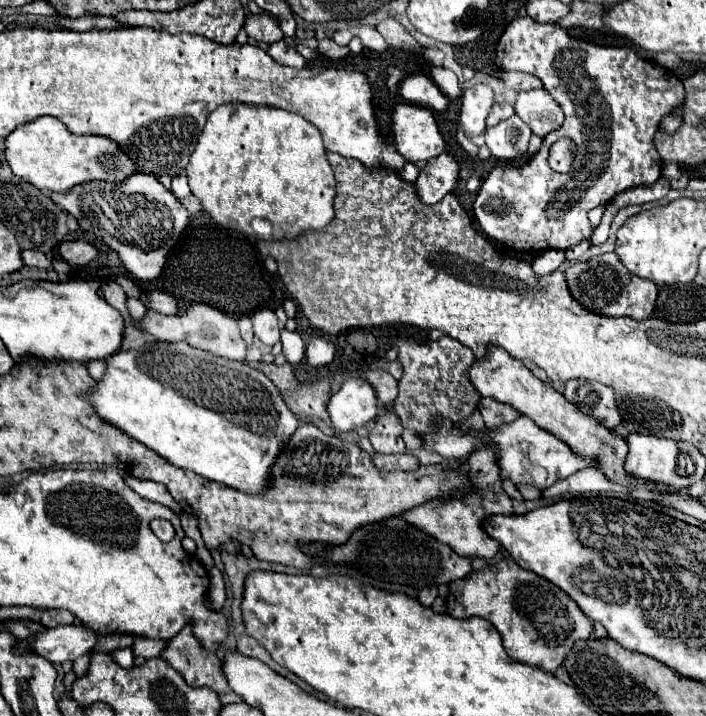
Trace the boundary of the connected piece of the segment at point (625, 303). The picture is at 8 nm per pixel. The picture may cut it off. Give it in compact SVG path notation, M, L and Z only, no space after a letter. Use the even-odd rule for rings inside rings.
M615 252L593 256L589 260L577 262L571 268L565 270L567 286L571 296L581 302L583 308L589 312L597 312L601 316L629 316L633 320L645 320L651 316L655 308L655 298L657 298L657 286L649 280L641 280L633 276L617 258Z

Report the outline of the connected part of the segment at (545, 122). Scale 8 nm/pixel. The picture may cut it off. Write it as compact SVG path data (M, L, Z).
M545 88L519 92L515 112L531 128L531 132L541 138L563 124L563 110Z

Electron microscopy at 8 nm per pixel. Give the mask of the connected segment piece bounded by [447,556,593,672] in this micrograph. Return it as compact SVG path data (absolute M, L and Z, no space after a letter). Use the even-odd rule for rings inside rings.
M509 556L499 564L491 564L449 584L447 614L455 618L481 616L489 620L501 634L503 648L513 660L543 668L545 672L555 672L573 650L573 644L577 640L589 640L593 634L593 622L567 592L535 572L519 568ZM545 638L557 638L557 646L549 646Z

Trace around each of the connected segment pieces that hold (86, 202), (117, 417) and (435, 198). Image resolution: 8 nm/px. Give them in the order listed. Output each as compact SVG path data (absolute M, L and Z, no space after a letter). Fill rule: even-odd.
M135 172L121 184L91 180L73 186L73 190L49 194L49 198L77 218L85 232L95 234L101 242L113 248L123 266L139 280L155 280L161 274L165 256L177 244L189 222L189 212L179 204L173 192L165 190L155 176L145 172ZM143 230L149 230L149 240L147 236L143 240Z
M147 342L137 350L117 352L105 360L107 372L89 394L97 416L145 444L169 464L217 480L241 492L267 490L267 476L279 446L287 444L297 430L297 416L285 406L277 386L247 362L213 356L185 342Z
M441 154L437 158L431 158L427 166L421 168L415 182L415 192L421 202L435 204L453 190L453 186L457 184L457 176L457 162L449 154Z

